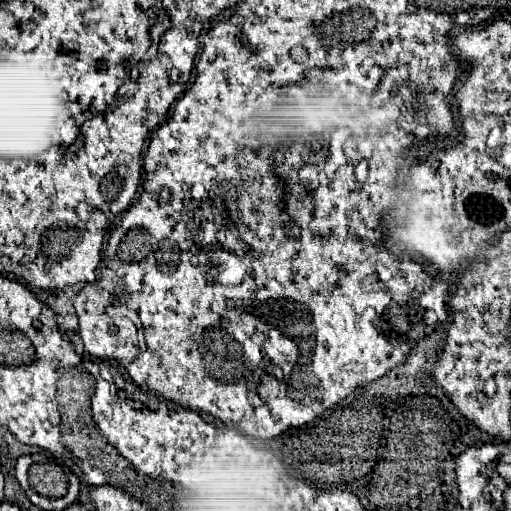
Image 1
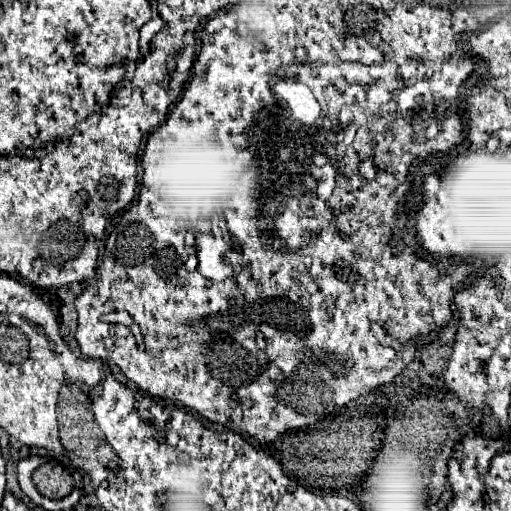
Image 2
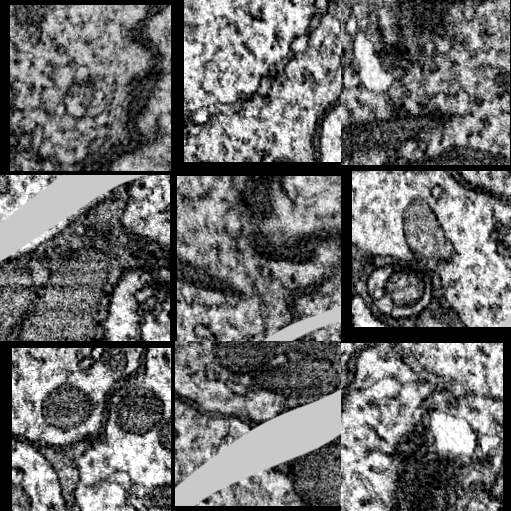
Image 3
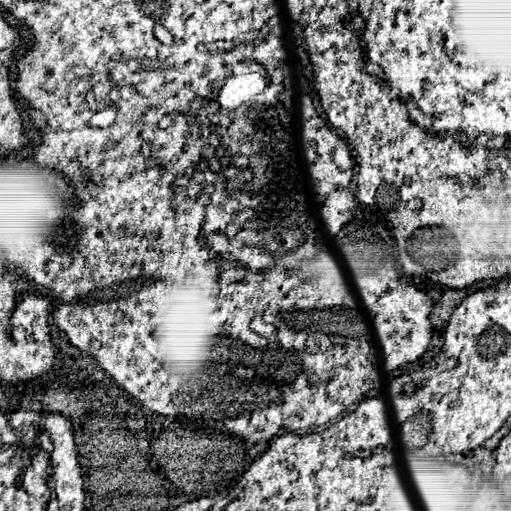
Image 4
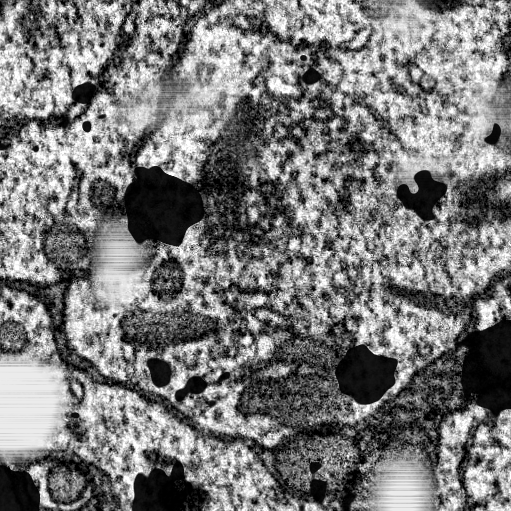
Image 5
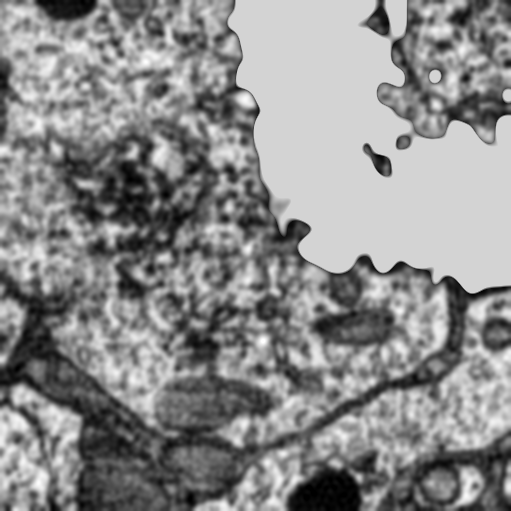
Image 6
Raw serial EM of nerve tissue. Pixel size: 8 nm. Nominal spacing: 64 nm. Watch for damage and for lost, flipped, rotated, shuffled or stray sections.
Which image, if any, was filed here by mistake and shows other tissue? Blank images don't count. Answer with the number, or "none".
none

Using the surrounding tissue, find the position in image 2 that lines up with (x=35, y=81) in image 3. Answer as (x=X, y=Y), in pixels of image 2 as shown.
(x=371, y=86)

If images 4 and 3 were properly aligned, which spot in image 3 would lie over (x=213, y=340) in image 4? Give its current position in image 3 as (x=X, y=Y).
(x=465, y=149)

